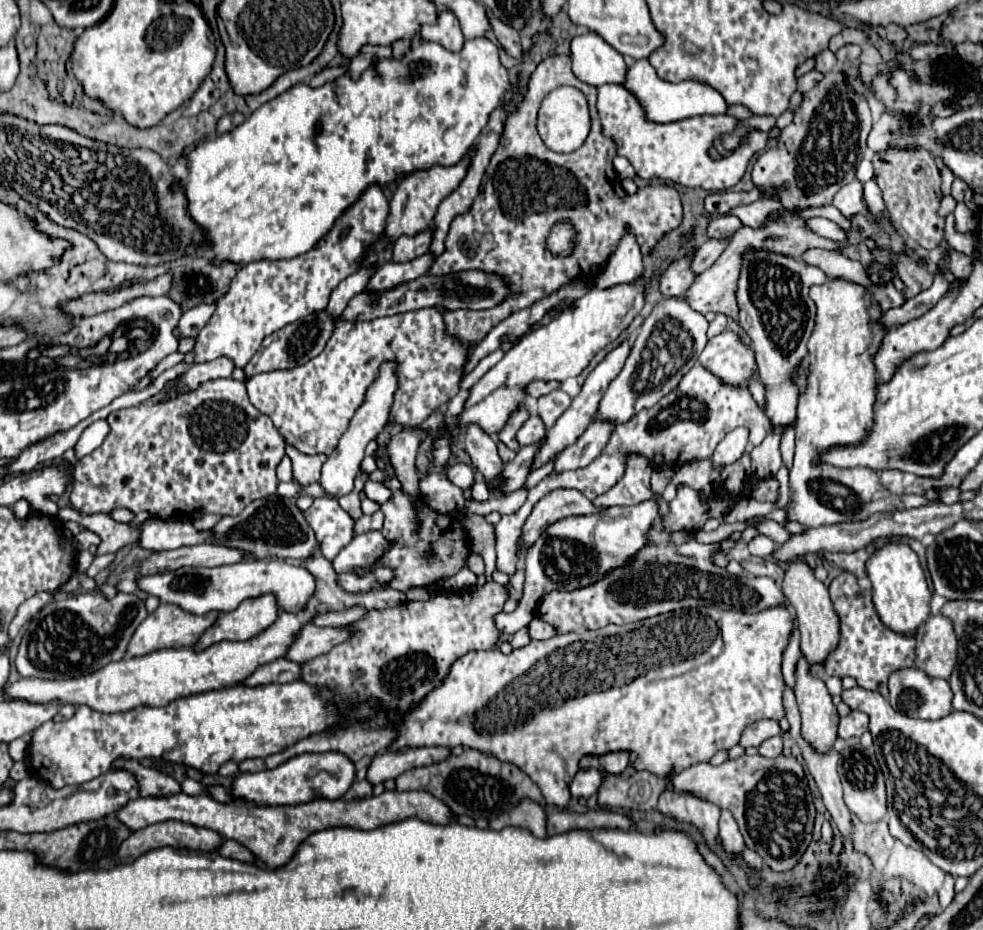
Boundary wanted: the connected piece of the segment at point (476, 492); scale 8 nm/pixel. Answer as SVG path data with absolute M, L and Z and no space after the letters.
M477 476L477 482L473 484L473 500L479 500L479 502L485 502L485 500L489 500L489 488L485 486L485 482L483 482L483 478L479 478Z

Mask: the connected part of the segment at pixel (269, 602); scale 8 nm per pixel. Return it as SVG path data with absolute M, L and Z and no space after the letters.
M273 594L243 600L235 610L221 612L217 622L199 638L197 650L203 650L221 640L249 640L275 622L279 604Z

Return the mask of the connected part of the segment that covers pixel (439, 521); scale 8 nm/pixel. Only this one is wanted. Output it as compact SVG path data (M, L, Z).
M393 490L391 498L381 504L381 510L385 514L383 534L391 546L379 562L393 570L393 578L385 584L385 588L407 592L417 586L431 586L435 580L449 578L465 566L471 548L467 546L469 538L463 530L459 514L441 514L423 498L413 500L401 490Z

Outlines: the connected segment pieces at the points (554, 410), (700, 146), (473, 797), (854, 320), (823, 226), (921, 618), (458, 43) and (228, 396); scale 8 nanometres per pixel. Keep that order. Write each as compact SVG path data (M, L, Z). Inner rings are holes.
M553 390L551 394L541 396L537 402L539 402L539 416L543 418L545 428L551 428L553 422L569 408L571 398L563 390Z
M623 84L599 86L597 112L601 120L601 132L615 142L617 154L625 156L633 164L639 178L643 180L659 178L687 188L703 188L707 192L721 192L725 188L735 186L745 174L749 160L757 152L765 150L769 142L767 132L751 130L741 138L739 146L731 154L713 160L709 156L709 148L715 144L715 140L721 140L723 134L731 134L739 126L737 118L729 114L717 114L717 116L703 114L677 122L657 124L645 116L645 110L639 104L639 100Z
M467 748L459 756L449 756L445 762L437 762L433 766L413 768L401 774L397 780L397 790L425 790L431 792L435 798L443 800L455 814L471 816L471 818L495 818L501 812L507 812L507 796L509 796L509 810L519 806L523 800L533 800L537 804L543 802L539 786L515 764L501 762L493 754L485 754L473 748ZM523 778L525 778L525 796L523 796Z
M829 280L825 286L813 286L809 296L817 304L817 326L809 340L811 374L807 378L807 390L799 396L797 406L797 448L789 472L787 520L813 528L837 522L861 522L875 512L929 504L925 496L891 494L881 486L877 470L815 464L817 456L827 450L835 446L855 446L869 436L877 398L877 378L871 358L887 330L877 324L883 312L881 306L871 298L867 288L859 284Z
M809 218L809 222L805 222L805 226L809 230L813 230L817 236L823 236L823 238L829 238L829 240L847 240L847 232L841 230L841 226L837 226L835 222L831 220L825 220L825 218Z
M887 544L875 550L867 562L867 574L873 584L873 604L881 622L893 632L915 636L929 618L931 592L917 554L907 544Z
M449 10L439 12L437 24L425 24L421 28L421 38L429 40L429 42L437 42L443 48L447 48L449 52L459 52L465 42L463 34L461 34L459 20Z
M179 378L171 380L165 384L165 388L155 394L153 398L145 400L143 404L135 406L135 408L123 408L123 410L117 410L117 412L111 412L107 416L107 424L109 424L109 434L105 438L105 442L93 450L91 454L83 456L75 470L73 470L73 490L71 490L71 504L75 510L79 510L81 514L97 514L97 512L111 512L115 508L129 508L131 512L139 514L143 510L149 510L151 516L155 518L161 518L161 520L169 520L169 518L193 518L193 516L199 516L199 514L205 514L205 512L215 512L215 514L221 514L221 516L237 516L249 502L257 500L257 498L265 498L265 496L271 496L275 494L277 490L277 476L275 476L275 468L277 464L281 462L281 458L285 456L285 440L283 436L277 432L277 428L273 426L271 418L263 412L259 412L251 402L249 402L249 396L247 396L247 390L245 390L245 384L239 382L239 380L233 380L233 378L217 378L217 380L207 380L203 384L199 384L197 390L191 390L191 392L179 392L177 396L169 396L169 392L173 392L175 384L179 382Z

